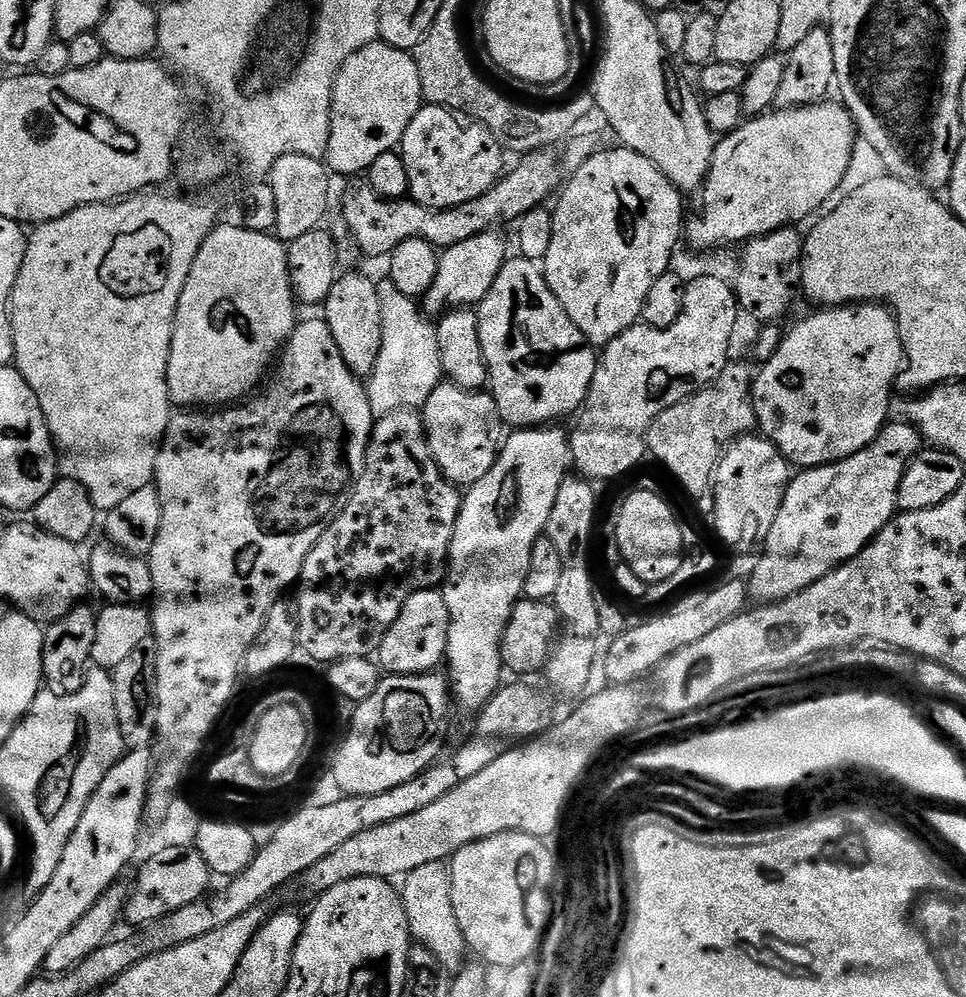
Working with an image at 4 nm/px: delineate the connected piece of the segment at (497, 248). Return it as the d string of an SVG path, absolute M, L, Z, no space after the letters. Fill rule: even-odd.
M499 231L482 232L458 246L450 246L439 253L438 274L434 274L434 286L422 297L422 308L429 317L439 318L453 308L479 305L490 294L494 278L498 278L500 267L509 259L510 252L499 236Z

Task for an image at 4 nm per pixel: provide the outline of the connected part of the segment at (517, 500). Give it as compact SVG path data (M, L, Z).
M560 426L521 428L505 439L486 478L471 485L463 493L442 585L446 610L450 613L446 679L450 685L451 699L457 709L465 708L471 714L479 713L502 686L500 643L503 632L510 622L511 612L524 596L524 583L530 568L534 542L545 535L550 510L554 510L554 498L558 498L558 486L562 486L569 472L570 436L567 431L563 432Z

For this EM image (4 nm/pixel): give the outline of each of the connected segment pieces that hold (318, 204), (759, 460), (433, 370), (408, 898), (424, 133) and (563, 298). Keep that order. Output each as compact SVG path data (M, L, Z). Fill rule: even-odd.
M286 154L274 162L270 183L278 209L275 235L285 242L302 238L302 234L321 227L328 212L328 179L330 173L324 160L315 160L306 154Z
M760 434L733 440L720 457L714 477L716 497L711 519L716 520L716 532L725 540L723 543L740 548L743 544L763 542L770 534L770 526L774 526L774 518L778 518L778 506L782 506L789 479L788 459L771 440Z
M384 278L377 283L378 302L382 306L382 348L378 350L378 362L374 362L374 370L366 377L368 401L373 417L379 418L397 412L403 408L423 409L426 398L445 379L442 366L442 354L438 350L438 334L436 324L422 311L421 305L413 297L402 294L394 282Z
M430 862L427 866L418 866L399 885L400 901L406 910L406 922L412 931L412 939L417 945L430 950L446 970L456 970L465 963L469 951L462 926L454 915L454 902L450 894L450 868L447 863Z
M436 104L421 106L418 114L414 114L410 126L406 126L406 134L400 139L398 151L402 162L406 162L411 199L427 208L462 206L462 202L470 202L486 194L486 190L494 187L505 171L505 149L494 138L494 134L490 134L488 128L475 122L465 122L451 108L439 108Z
M623 146L615 147L608 149L605 147L603 150L593 152L588 157L588 161L573 176L567 177L568 185L565 186L564 193L561 194L560 201L557 202L556 208L554 207L552 212L554 238L550 241L550 250L546 250L546 258L542 261L542 271L554 298L558 298L558 302L562 306L562 310L566 310L570 322L574 322L574 326L578 326L578 330L582 330L588 343L593 346L608 344L614 338L618 338L618 334L633 328L643 317L646 294L650 294L650 286L654 286L654 282L658 282L658 278L662 278L662 274L666 274L673 267L672 255L675 254L676 243L682 240L682 233L686 228L685 197L680 189L672 185L670 178L666 178L666 174L662 174L662 170L658 170L658 166L654 166L654 162L650 162L650 158Z

